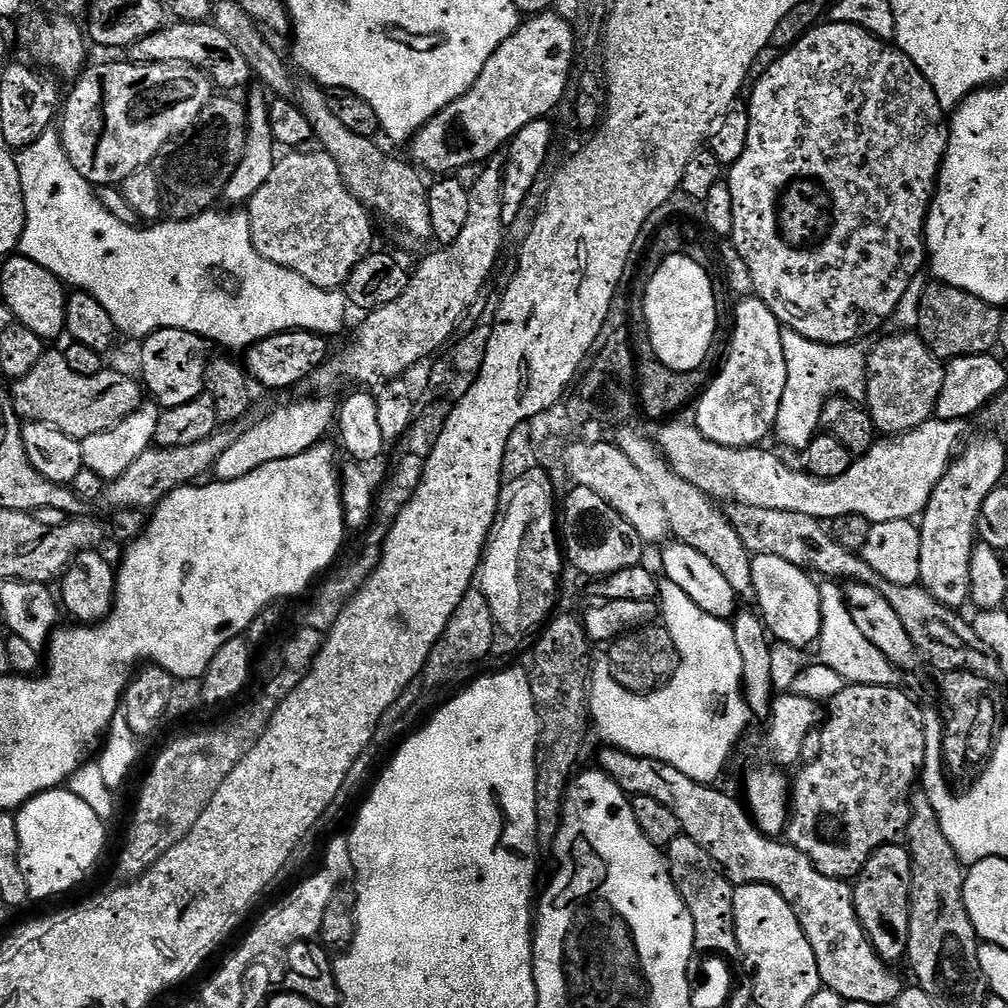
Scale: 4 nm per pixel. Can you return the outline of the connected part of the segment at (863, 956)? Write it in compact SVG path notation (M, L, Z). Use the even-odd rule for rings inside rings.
M616 746L606 748L601 752L599 767L629 796L648 796L658 800L666 808L670 808L678 818L682 832L708 850L712 860L715 861L718 868L722 869L730 884L737 887L764 884L778 890L794 910L795 916L814 950L814 958L818 962L818 974L823 987L830 989L831 992L837 992L845 1002L850 1000L870 1002L874 1006L891 1005L900 997L906 987L905 981L900 981L888 969L891 967L876 953L876 947L869 940L864 927L860 925L860 919L854 906L853 885L849 881L835 880L828 875L823 875L807 856L792 844L775 837L768 837L761 832L748 810L741 803L739 805L717 787L694 782L677 767L658 762L657 759L631 755Z

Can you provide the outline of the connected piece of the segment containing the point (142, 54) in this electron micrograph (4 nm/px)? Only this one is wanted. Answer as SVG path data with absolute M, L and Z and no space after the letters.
M212 22L169 23L162 30L158 30L154 34L146 34L146 38L134 42L131 48L127 49L126 56L134 64L189 64L192 68L201 68L203 72L212 77L215 87L220 90L244 88L248 84L248 79L252 80L254 76L253 68L247 64L245 55Z

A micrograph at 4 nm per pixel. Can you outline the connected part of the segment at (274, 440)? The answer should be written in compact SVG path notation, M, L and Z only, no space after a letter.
M296 400L293 404L284 404L281 408L273 410L269 416L264 416L253 428L245 427L241 431L238 442L218 458L214 469L216 480L237 480L246 478L258 466L266 462L278 462L286 458L294 458L315 444L321 443L328 432L328 427L333 427L338 416L338 408L328 400Z

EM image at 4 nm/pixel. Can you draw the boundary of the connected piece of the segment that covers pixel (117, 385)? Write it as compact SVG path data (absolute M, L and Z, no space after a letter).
M48 350L38 362L38 366L34 366L34 370L30 370L30 374L26 374L11 385L10 395L14 410L21 421L53 424L55 428L62 430L62 434L70 434L76 440L82 441L90 438L90 434L102 434L106 430L110 430L118 422L122 422L122 418L134 414L134 410L140 407L142 384L135 375L133 376L127 376L124 372L111 372L111 370L89 376L74 374L74 370L70 370L70 365L66 363L63 351Z

